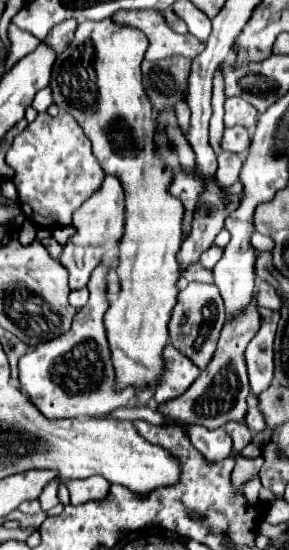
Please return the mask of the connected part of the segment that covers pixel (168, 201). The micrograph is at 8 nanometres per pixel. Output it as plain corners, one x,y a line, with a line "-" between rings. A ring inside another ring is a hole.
105,18
99,22
81,22
75,32
75,40
71,46
57,56
51,74
53,100
67,114
71,114
87,138
93,144
93,152
101,162
105,174
115,174
125,188
125,204
127,204
127,220
125,220
125,236
121,242
119,266
117,274
121,278
121,292
115,302
111,302
105,312
105,328
111,348
111,358
117,374
117,388
135,386
143,388
157,382
163,372
161,350
169,342
167,322
171,318
171,310
177,302
177,280
181,276
175,254
181,248
181,218
183,204
167,192
171,182
171,166
163,160
155,158
153,132
155,126
151,122
151,104
141,84
141,60
149,42
141,30
131,26
123,26
113,22
113,18

